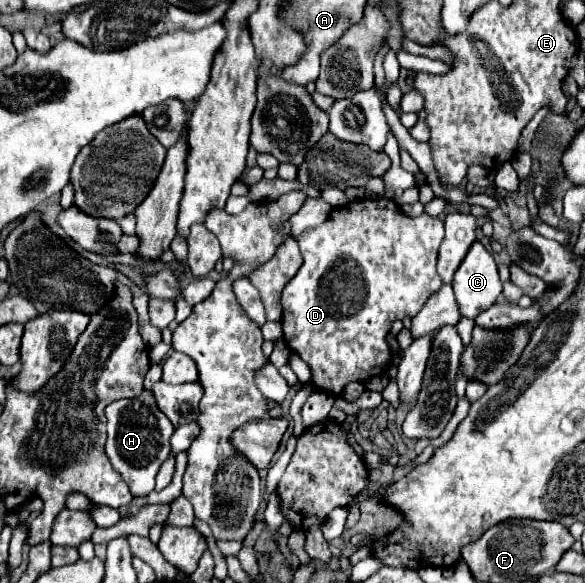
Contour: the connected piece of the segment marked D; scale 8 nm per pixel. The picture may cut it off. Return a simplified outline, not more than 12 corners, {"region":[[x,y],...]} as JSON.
{"region":[[386,197],[296,237],[286,345],[340,395],[442,287],[444,223]]}

